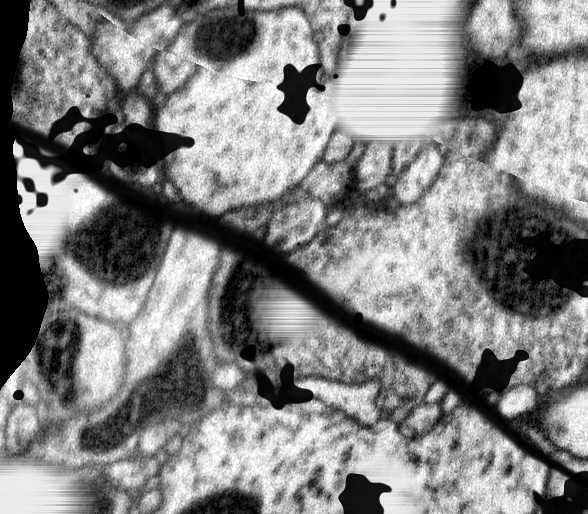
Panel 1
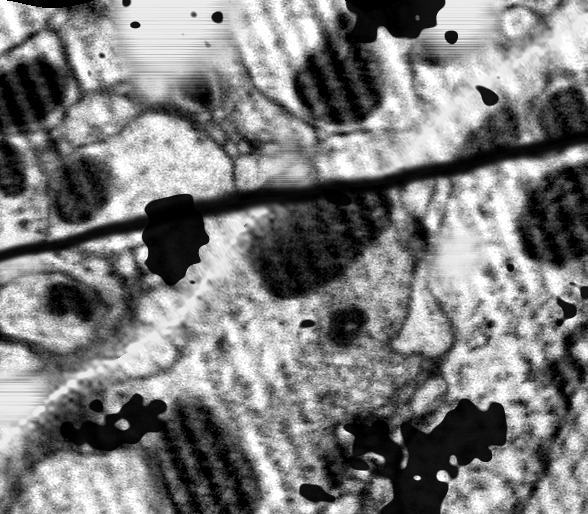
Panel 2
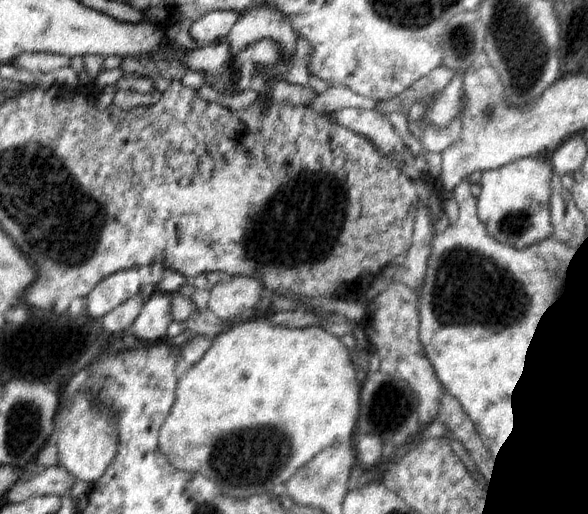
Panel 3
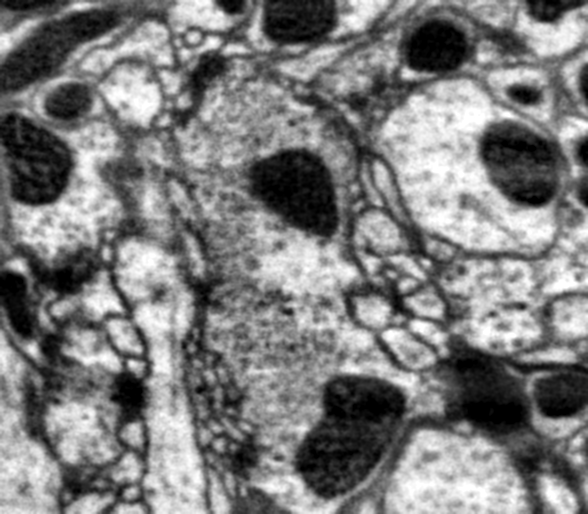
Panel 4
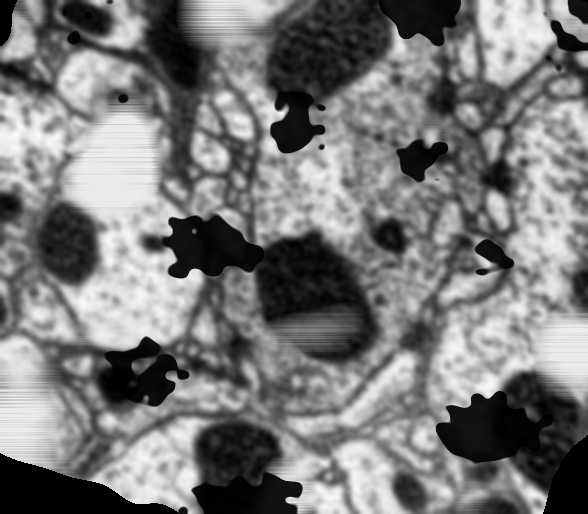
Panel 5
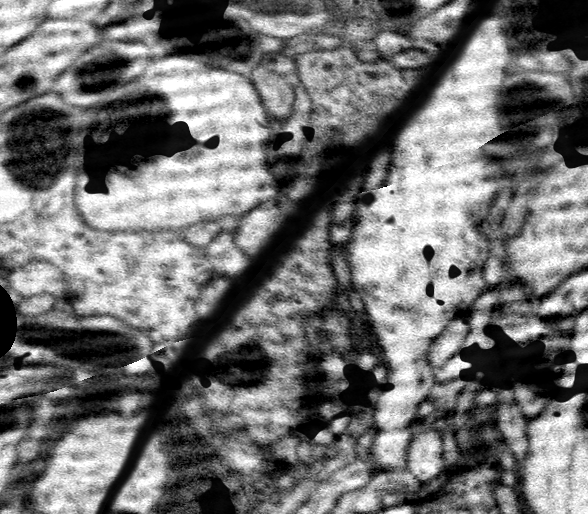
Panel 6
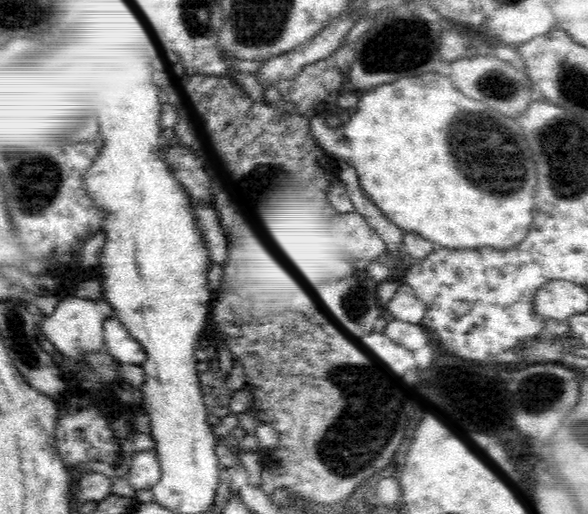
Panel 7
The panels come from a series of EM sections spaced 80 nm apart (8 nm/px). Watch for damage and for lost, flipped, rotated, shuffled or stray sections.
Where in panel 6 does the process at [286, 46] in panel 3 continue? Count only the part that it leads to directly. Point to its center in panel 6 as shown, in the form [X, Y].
[521, 337]

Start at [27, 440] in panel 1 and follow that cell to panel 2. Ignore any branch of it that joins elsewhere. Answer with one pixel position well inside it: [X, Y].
[519, 23]

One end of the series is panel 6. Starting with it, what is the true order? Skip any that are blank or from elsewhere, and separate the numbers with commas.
6, 7, 4, 3, 5, 2, 1

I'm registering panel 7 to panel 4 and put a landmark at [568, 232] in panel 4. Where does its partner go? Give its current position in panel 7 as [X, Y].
[542, 227]

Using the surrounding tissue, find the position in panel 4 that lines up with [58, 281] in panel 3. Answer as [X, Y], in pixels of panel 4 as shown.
[420, 408]

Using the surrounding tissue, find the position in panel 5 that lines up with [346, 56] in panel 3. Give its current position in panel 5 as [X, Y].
[466, 355]

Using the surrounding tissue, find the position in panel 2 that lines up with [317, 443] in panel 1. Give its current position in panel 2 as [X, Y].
[471, 300]

